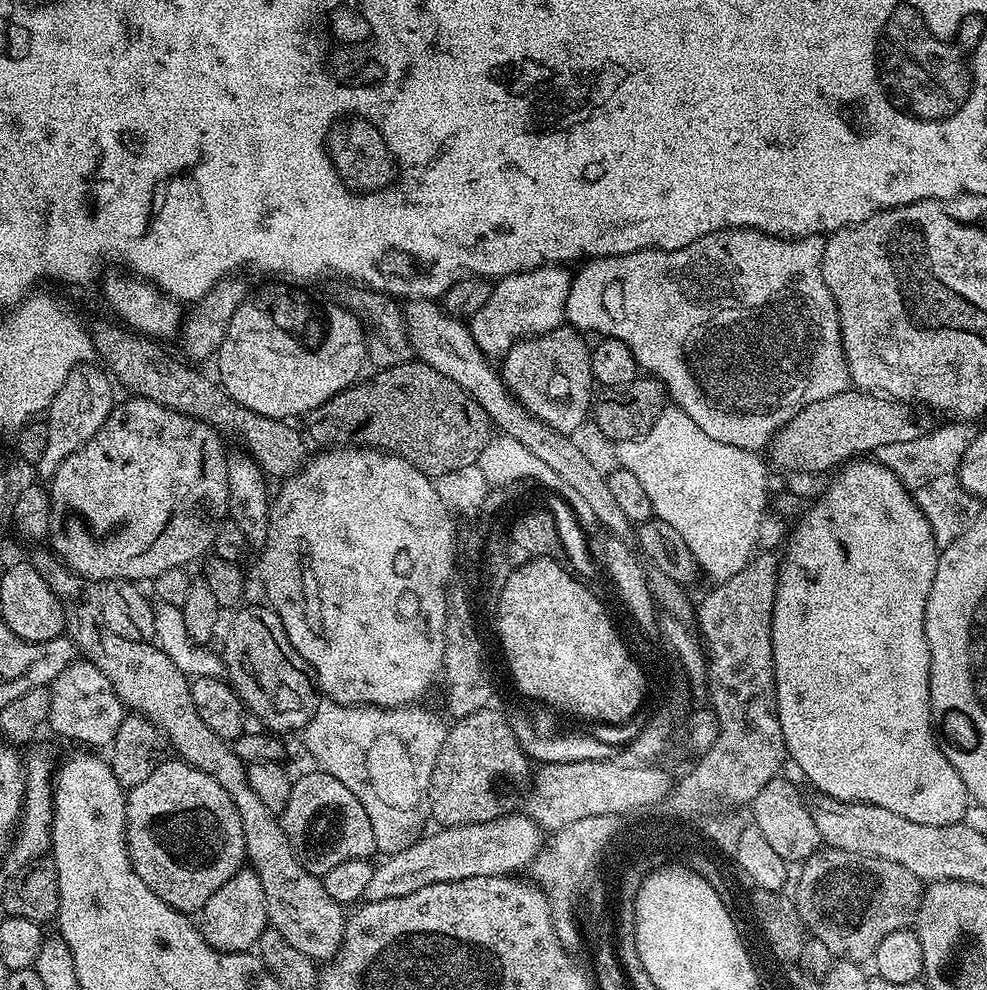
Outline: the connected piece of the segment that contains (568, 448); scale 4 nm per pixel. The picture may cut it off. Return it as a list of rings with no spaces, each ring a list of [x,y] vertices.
[[[408,300],[402,308],[404,323],[408,326],[408,337],[415,355],[423,363],[429,364],[434,370],[446,374],[462,390],[466,390],[486,410],[489,420],[503,435],[517,439],[526,446],[535,457],[542,458],[551,469],[569,481],[589,502],[594,509],[595,517],[601,529],[609,528],[611,535],[620,540],[635,541],[636,528],[630,518],[618,506],[614,493],[610,491],[605,469],[600,469],[578,445],[571,435],[554,430],[546,422],[532,416],[521,405],[519,400],[508,391],[503,375],[498,371],[491,359],[474,342],[471,327],[463,319],[449,316],[439,303],[431,300]]]

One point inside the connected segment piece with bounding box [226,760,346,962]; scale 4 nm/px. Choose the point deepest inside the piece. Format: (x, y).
(298, 907)

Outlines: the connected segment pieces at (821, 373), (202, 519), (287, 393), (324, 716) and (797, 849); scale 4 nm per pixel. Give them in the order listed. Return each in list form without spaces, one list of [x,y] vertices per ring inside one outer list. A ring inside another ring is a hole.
[[[725,230],[711,236],[698,238],[690,246],[666,252],[659,248],[643,248],[641,252],[631,252],[625,256],[598,256],[589,259],[584,268],[572,277],[570,298],[566,298],[564,311],[567,323],[581,333],[601,332],[604,338],[620,340],[634,354],[637,365],[645,373],[659,378],[670,397],[671,403],[682,409],[710,438],[718,442],[726,442],[726,446],[738,446],[742,450],[759,453],[760,448],[767,449],[770,441],[797,416],[808,404],[822,402],[839,392],[847,392],[850,388],[848,364],[844,361],[840,346],[840,319],[836,313],[836,303],[822,278],[822,258],[824,257],[824,240],[819,236],[803,238],[785,238],[769,236],[767,232],[755,230]],[[724,252],[732,256],[728,264],[732,268],[720,268],[720,272],[692,272],[692,268],[700,268],[700,264],[708,264],[708,260],[724,260]]]
[[[128,398],[125,404],[117,403],[112,413],[106,418],[106,422],[50,478],[50,495],[52,498],[52,530],[50,533],[50,546],[63,563],[78,576],[83,576],[85,581],[100,580],[131,580],[133,582],[151,582],[158,574],[166,574],[166,570],[184,568],[191,560],[196,560],[216,540],[220,532],[220,523],[229,519],[228,514],[228,466],[227,463],[220,464],[221,437],[209,424],[187,416],[182,412],[176,412],[165,404],[159,404],[153,400],[143,398]]]
[[[252,306],[242,308],[236,313],[236,319],[230,319],[227,336],[214,357],[214,364],[220,367],[220,387],[235,404],[254,410],[254,414],[288,422],[293,419],[291,416],[307,417],[361,379],[360,371],[366,365],[364,328],[348,308],[334,306],[328,311],[328,338],[320,354],[302,352],[288,338],[284,342],[286,346],[282,350],[282,338],[276,334],[268,316]]]
[[[327,698],[321,699],[316,706],[314,718],[310,718],[310,722],[302,729],[302,737],[304,736],[304,744],[308,747],[310,755],[316,759],[315,767],[319,771],[330,774],[334,778],[338,778],[338,782],[342,782],[342,786],[346,786],[346,790],[350,790],[350,794],[354,794],[358,798],[358,802],[362,802],[362,810],[366,810],[366,818],[370,818],[370,826],[374,826],[374,838],[376,839],[376,847],[384,854],[401,852],[406,845],[413,839],[412,831],[419,826],[425,819],[430,816],[428,806],[428,791],[430,790],[430,780],[434,774],[434,764],[438,762],[438,754],[442,750],[442,742],[446,742],[448,737],[449,725],[444,724],[445,717],[443,715],[435,716],[432,712],[420,708],[424,706],[405,706],[402,708],[376,708],[373,706],[361,706],[358,704],[336,704],[333,700]]]
[[[777,778],[766,782],[762,790],[752,799],[750,811],[752,811],[751,823],[762,835],[766,842],[780,857],[789,862],[803,862],[809,860],[813,854],[819,852],[822,841],[818,834],[818,826],[814,826],[812,812],[808,809],[808,800],[790,781],[785,778]]]

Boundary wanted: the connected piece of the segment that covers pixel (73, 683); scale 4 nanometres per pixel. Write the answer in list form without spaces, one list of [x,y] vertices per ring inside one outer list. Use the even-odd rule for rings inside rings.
[[[79,659],[50,686],[52,694],[50,714],[47,727],[53,728],[60,736],[68,740],[77,740],[77,745],[87,746],[92,750],[104,750],[111,745],[113,738],[118,734],[118,726],[122,726],[126,709],[110,678],[98,670],[98,666],[89,664],[87,659]]]

